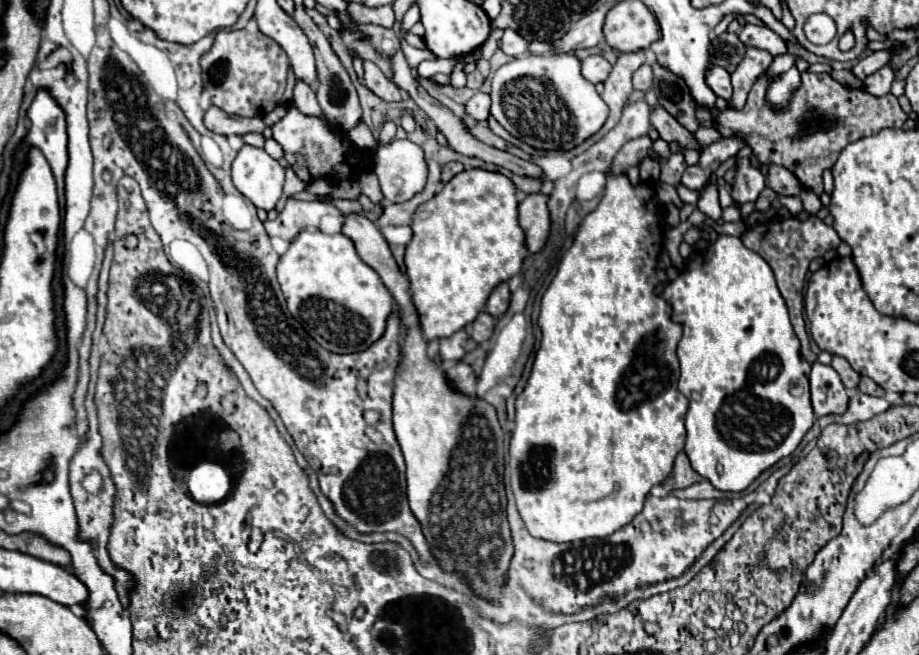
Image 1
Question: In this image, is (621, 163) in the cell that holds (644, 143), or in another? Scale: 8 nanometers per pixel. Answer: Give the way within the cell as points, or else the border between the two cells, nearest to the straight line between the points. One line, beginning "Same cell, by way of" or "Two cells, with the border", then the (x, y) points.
Same cell, by way of (631, 152)

